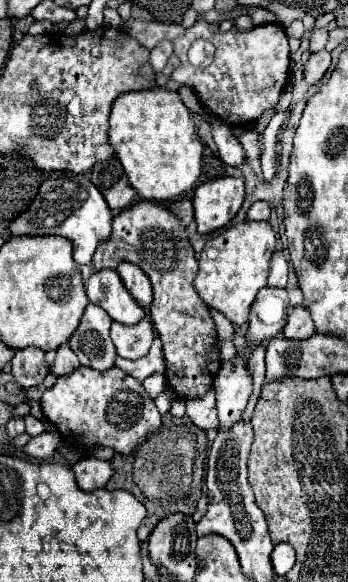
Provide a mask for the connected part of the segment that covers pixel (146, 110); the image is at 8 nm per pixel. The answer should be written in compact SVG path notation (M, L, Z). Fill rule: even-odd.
M154 87L120 95L110 113L110 143L142 199L176 201L192 191L202 173L204 145L196 133L190 111L176 91Z

